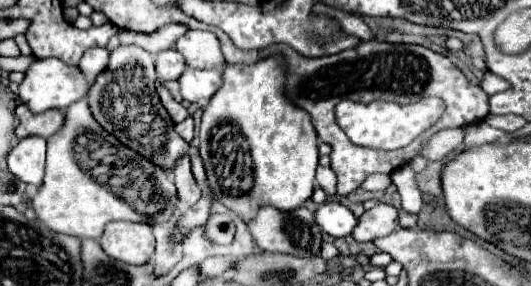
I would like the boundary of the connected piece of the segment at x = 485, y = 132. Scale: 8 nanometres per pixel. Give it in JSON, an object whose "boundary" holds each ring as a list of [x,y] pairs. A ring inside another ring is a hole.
{"boundary":[[[473,123],[473,125],[463,125],[461,127],[465,131],[465,141],[463,145],[481,145],[481,143],[491,143],[501,139],[505,133],[497,131],[489,125],[481,125],[481,123]]]}

